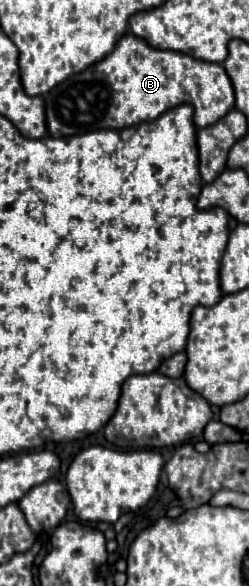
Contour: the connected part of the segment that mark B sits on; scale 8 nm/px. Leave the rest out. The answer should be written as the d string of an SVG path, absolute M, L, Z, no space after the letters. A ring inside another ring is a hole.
M125 34L113 52L109 52L101 62L89 66L87 70L69 76L67 82L63 80L59 86L55 86L51 92L43 96L45 100L45 118L47 118L47 130L51 136L75 136L75 134L87 134L103 128L127 128L145 120L155 120L165 110L179 106L179 104L191 104L195 108L195 126L205 128L223 118L233 106L233 86L231 80L221 64L195 60L183 52L175 50L159 50L147 44L143 38L137 38L133 34Z

